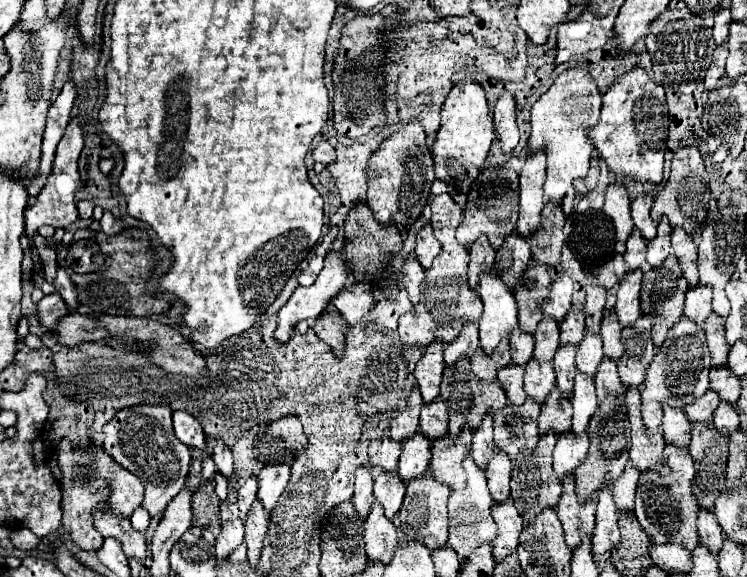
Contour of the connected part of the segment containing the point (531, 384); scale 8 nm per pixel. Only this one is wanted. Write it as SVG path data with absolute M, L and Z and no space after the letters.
M530 360L524 368L524 392L528 398L536 400L538 404L544 402L544 398L554 390L556 376L552 364L536 364L536 360Z

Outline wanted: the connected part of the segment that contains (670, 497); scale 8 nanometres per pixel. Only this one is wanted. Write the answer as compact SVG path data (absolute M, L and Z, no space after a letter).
M666 448L662 454L662 462L658 472L642 472L636 490L636 508L634 514L644 528L644 532L652 538L652 544L680 544L688 552L692 552L698 542L696 518L698 504L692 496L690 482L694 478L694 462L688 456L688 450Z

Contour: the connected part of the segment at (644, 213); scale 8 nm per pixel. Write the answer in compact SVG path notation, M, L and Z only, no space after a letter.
M646 194L642 198L636 198L632 202L632 222L634 222L634 228L642 234L642 238L646 242L652 242L656 238L656 222L652 222L650 218L650 208L652 208L652 196Z

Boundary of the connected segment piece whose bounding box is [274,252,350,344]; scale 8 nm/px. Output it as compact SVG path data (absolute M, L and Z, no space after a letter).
M328 252L328 256L324 258L324 268L322 268L322 272L318 274L316 282L314 282L312 286L308 286L308 288L298 286L298 288L292 292L292 296L288 298L288 302L280 308L280 312L278 312L278 326L276 326L276 330L274 330L274 340L280 342L280 344L288 342L292 330L296 328L296 324L298 324L300 320L316 322L316 318L326 310L326 306L328 306L328 302L332 300L332 296L336 296L336 294L340 292L340 288L342 288L344 282L348 280L348 276L350 276L350 270L348 270L348 264L342 260L342 256L336 254L336 252Z

